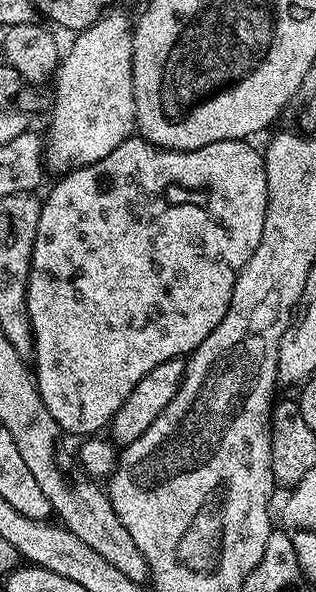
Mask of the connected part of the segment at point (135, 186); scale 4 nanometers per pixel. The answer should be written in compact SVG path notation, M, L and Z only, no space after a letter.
M133 135L127 137L118 147L114 147L114 151L110 151L110 155L106 155L106 159L98 159L98 163L90 163L81 169L72 169L63 174L57 181L60 182L49 191L48 198L46 196L43 198L40 206L38 235L34 239L32 266L30 267L30 279L28 280L28 290L26 291L26 303L28 304L28 314L32 324L32 353L34 358L36 357L34 376L38 391L42 395L42 403L46 403L46 411L50 411L50 415L54 415L54 419L59 423L61 430L65 434L84 433L80 435L96 435L101 432L100 428L103 425L105 428L111 422L112 416L118 411L118 407L122 407L122 403L126 403L126 399L132 394L134 387L142 379L142 375L150 375L150 371L154 371L154 367L166 363L166 359L187 358L204 342L206 335L210 335L210 331L214 331L214 327L218 327L218 323L222 323L226 311L230 308L230 299L234 295L234 283L238 279L242 267L246 267L250 255L254 255L254 251L258 251L258 243L262 239L262 227L266 223L266 207L268 206L268 176L264 166L263 152L259 148L256 150L252 143L247 140L219 141L190 151L178 151L177 149L159 149L157 145L151 145L151 143L145 141L143 137Z

